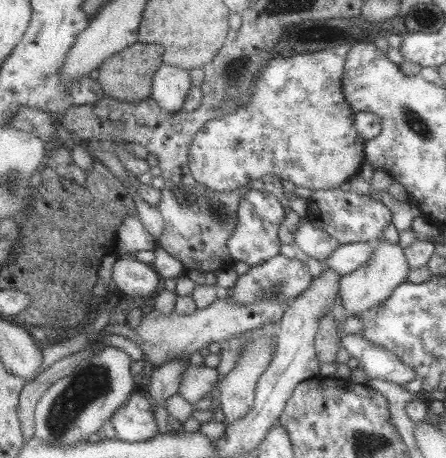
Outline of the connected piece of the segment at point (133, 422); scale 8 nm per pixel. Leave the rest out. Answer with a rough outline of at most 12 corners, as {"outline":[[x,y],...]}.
{"outline":[[138,391],[111,415],[115,438],[151,439],[158,430]]}

